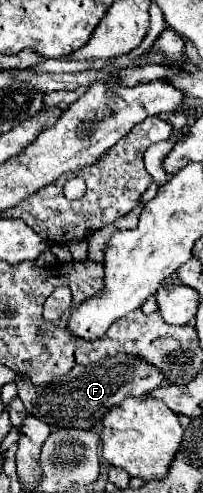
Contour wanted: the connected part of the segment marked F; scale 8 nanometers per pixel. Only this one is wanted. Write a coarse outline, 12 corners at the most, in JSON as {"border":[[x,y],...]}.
{"border":[[118,353],[58,381],[18,375],[26,411],[56,427],[94,429],[164,373]]}

